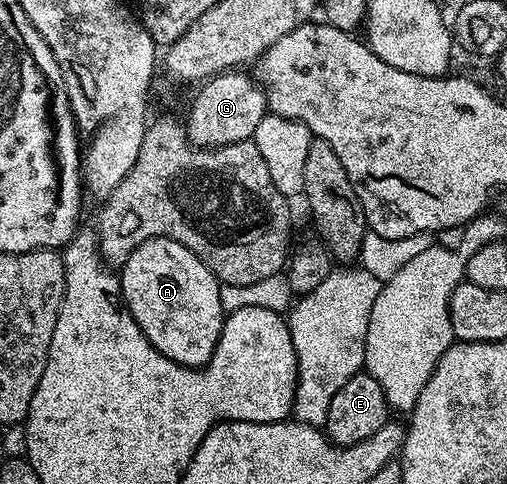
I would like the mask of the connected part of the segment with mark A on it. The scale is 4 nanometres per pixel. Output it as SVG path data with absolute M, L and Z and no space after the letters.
M172 239L145 241L121 266L119 284L123 290L123 302L131 316L137 321L141 333L165 357L177 361L182 367L206 367L217 349L225 318L219 294L220 282L205 264L185 245Z

